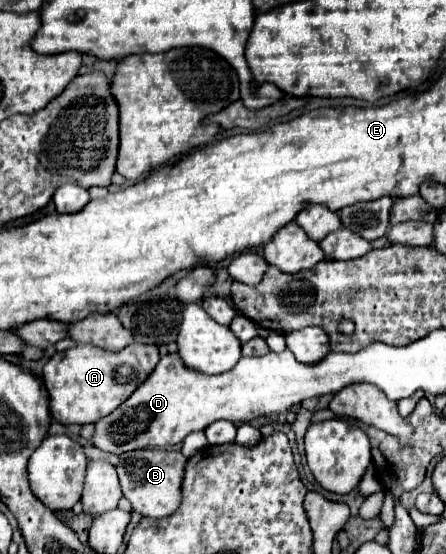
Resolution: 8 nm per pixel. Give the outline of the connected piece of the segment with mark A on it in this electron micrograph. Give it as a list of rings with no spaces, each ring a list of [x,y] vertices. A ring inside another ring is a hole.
[[[78,344],[66,352],[56,352],[42,370],[42,380],[50,396],[50,410],[60,424],[90,424],[112,414],[150,376],[160,360],[156,346],[130,344],[120,352],[104,352],[92,344]]]

